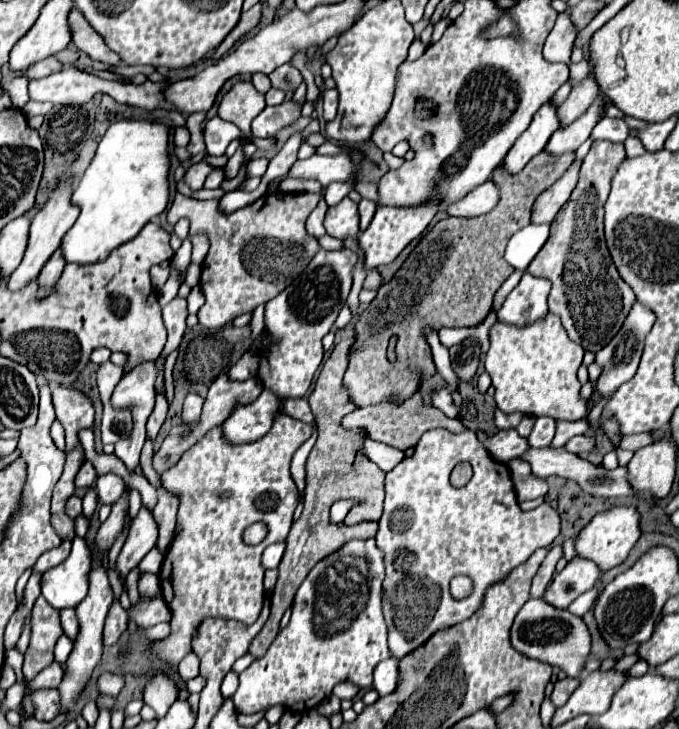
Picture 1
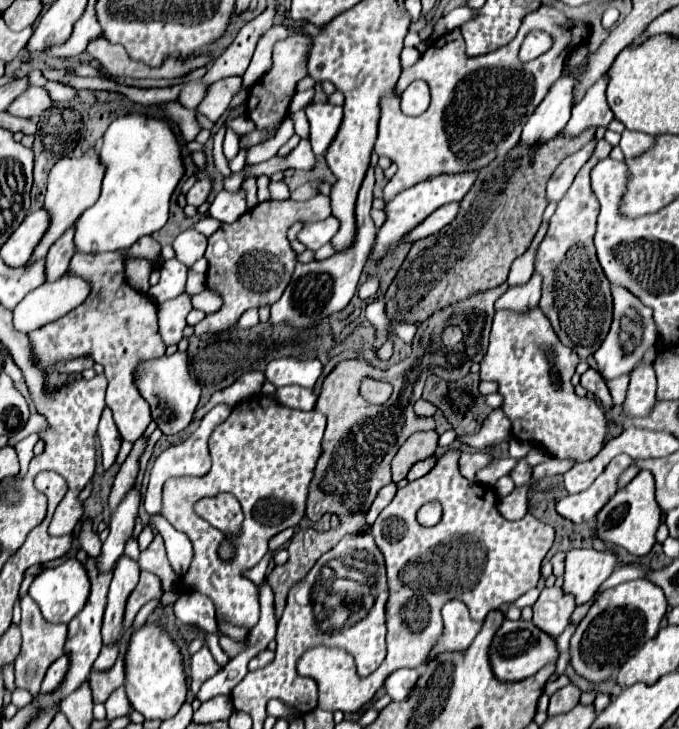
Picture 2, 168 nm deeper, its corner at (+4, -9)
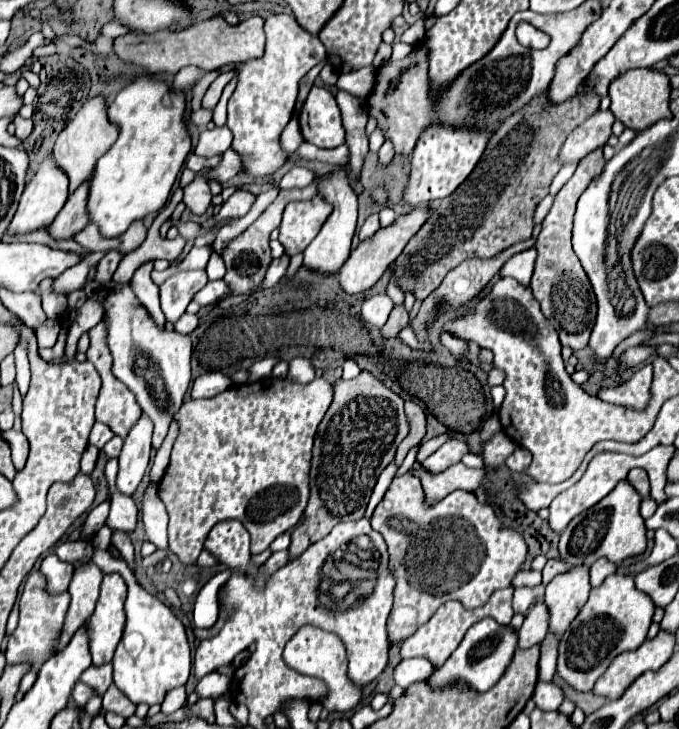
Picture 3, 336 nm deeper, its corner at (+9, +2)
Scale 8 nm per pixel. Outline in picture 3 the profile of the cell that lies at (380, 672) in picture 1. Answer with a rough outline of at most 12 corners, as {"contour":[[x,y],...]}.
{"contour":[[425,657],[395,667],[395,683],[407,689],[427,681],[435,667]]}

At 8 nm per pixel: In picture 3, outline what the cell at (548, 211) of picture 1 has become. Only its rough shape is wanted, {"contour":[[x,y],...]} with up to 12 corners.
{"contour":[[593,113],[561,147],[567,165],[603,147],[615,117]]}

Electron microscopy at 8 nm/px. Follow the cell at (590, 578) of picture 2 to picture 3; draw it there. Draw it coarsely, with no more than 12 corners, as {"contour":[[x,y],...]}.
{"contour":[[569,569],[545,589],[549,633],[561,637],[589,595],[589,571]]}

